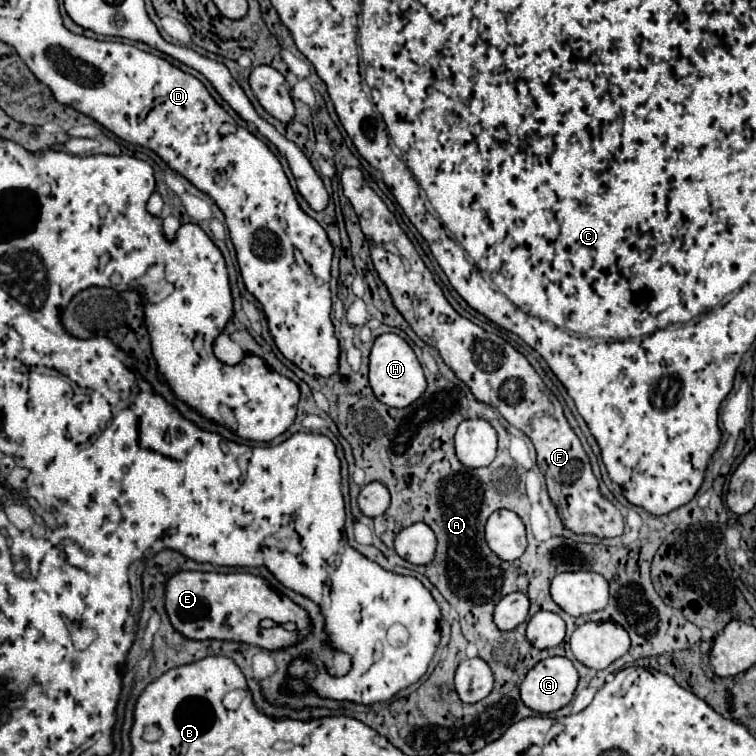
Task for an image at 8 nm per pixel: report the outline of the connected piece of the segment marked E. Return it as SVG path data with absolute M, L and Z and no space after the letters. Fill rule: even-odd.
M178 572L168 580L166 588L166 612L172 620L172 626L192 640L236 640L260 646L264 650L282 650L294 646L298 642L296 632L284 630L282 624L296 622L298 630L304 630L312 624L308 612L294 604L288 596L270 588L270 584L262 576L230 572ZM222 620L230 622L230 628L222 626ZM262 620L272 620L276 626L262 628Z

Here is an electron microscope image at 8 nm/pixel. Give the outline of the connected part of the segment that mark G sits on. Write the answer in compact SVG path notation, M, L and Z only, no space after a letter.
M566 656L540 660L520 686L522 702L542 714L564 708L576 690L578 672Z

